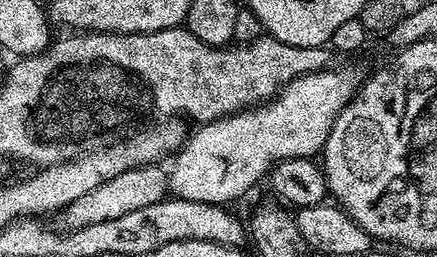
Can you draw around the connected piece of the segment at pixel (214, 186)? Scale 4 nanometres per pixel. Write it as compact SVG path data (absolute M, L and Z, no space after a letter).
M336 68L295 78L268 104L259 104L252 110L237 112L234 116L225 116L222 120L213 120L209 124L200 125L196 129L198 132L194 136L192 133L186 139L172 161L174 162L173 172L171 168L172 195L178 200L225 206L230 203L228 200L237 200L244 192L251 191L264 176L266 179L272 173L273 165L279 161L300 156L316 157L324 149L331 134L331 126L335 126L339 114L363 83L363 76L360 76L355 69Z

